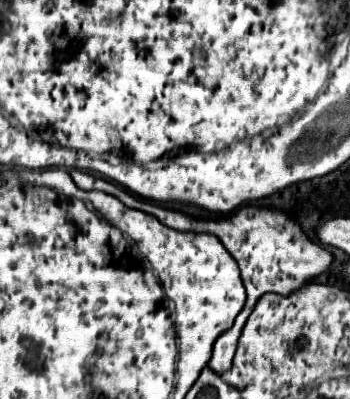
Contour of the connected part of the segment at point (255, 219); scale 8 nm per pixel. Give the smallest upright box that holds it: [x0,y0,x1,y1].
[70,169,334,375]

